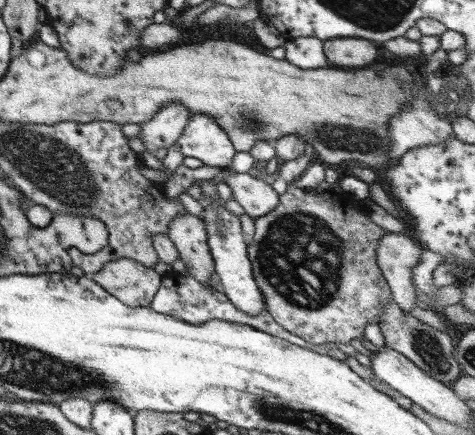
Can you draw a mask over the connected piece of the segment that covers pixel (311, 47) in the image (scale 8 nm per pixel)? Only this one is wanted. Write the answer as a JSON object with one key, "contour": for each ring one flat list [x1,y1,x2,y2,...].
{"contour":[[309,36,285,41,284,59,303,70,331,67,324,53,323,43,324,41]]}

